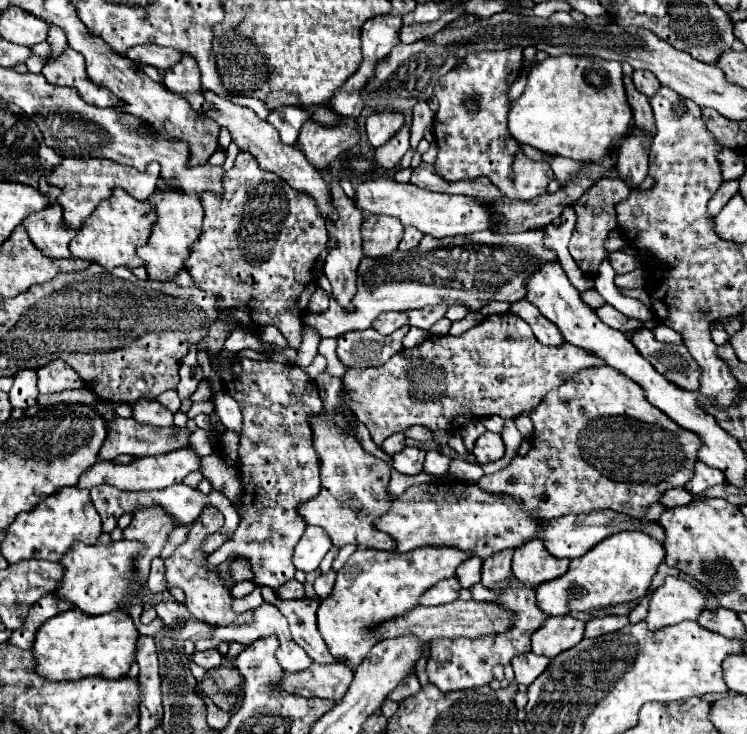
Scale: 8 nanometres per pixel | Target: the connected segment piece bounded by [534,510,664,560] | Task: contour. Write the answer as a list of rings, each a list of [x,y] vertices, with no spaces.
[[[604,510],[604,512],[588,512],[584,516],[576,516],[576,514],[568,514],[568,516],[560,516],[560,518],[552,518],[552,520],[544,520],[542,522],[542,530],[534,536],[538,540],[544,542],[544,548],[554,556],[554,558],[580,558],[584,556],[590,548],[594,548],[598,542],[602,542],[604,538],[622,532],[622,530],[640,530],[646,532],[650,536],[654,536],[658,542],[664,542],[664,530],[660,528],[660,524],[642,524],[636,520],[630,520],[618,512],[612,510]]]

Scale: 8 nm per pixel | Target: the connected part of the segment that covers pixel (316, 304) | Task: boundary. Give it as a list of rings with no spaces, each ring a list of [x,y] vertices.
[[[317,287],[310,298],[308,311],[311,313],[322,313],[328,309],[328,306],[328,294],[320,287]]]

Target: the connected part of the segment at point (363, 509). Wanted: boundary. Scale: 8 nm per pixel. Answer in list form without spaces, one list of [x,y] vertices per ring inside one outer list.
[[[322,372],[316,378],[316,384],[326,408],[322,416],[312,418],[314,448],[322,460],[322,488],[316,498],[298,504],[296,512],[304,518],[308,526],[320,526],[338,548],[342,548],[344,544],[356,544],[358,548],[396,550],[394,540],[370,524],[374,518],[382,516],[392,504],[386,492],[392,468],[390,464],[364,452],[358,440],[350,432],[342,430],[340,426],[332,422],[334,408],[342,406],[344,410],[348,410],[348,406],[340,400],[342,378],[332,378],[326,372]]]

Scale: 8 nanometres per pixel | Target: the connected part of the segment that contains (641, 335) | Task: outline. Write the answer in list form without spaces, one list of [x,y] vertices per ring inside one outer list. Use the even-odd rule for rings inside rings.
[[[648,328],[634,332],[630,342],[638,352],[668,380],[680,384],[680,388],[696,392],[700,386],[700,366],[692,360],[686,346],[680,344],[660,344]]]

